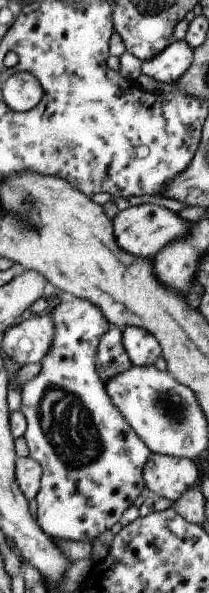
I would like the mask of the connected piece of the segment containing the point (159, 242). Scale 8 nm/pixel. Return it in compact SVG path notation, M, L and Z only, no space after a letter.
M142 203L121 210L113 216L112 230L115 236L115 243L119 249L138 258L150 259L157 251L161 251L167 243L187 237L189 221L181 219L175 212L166 208Z

